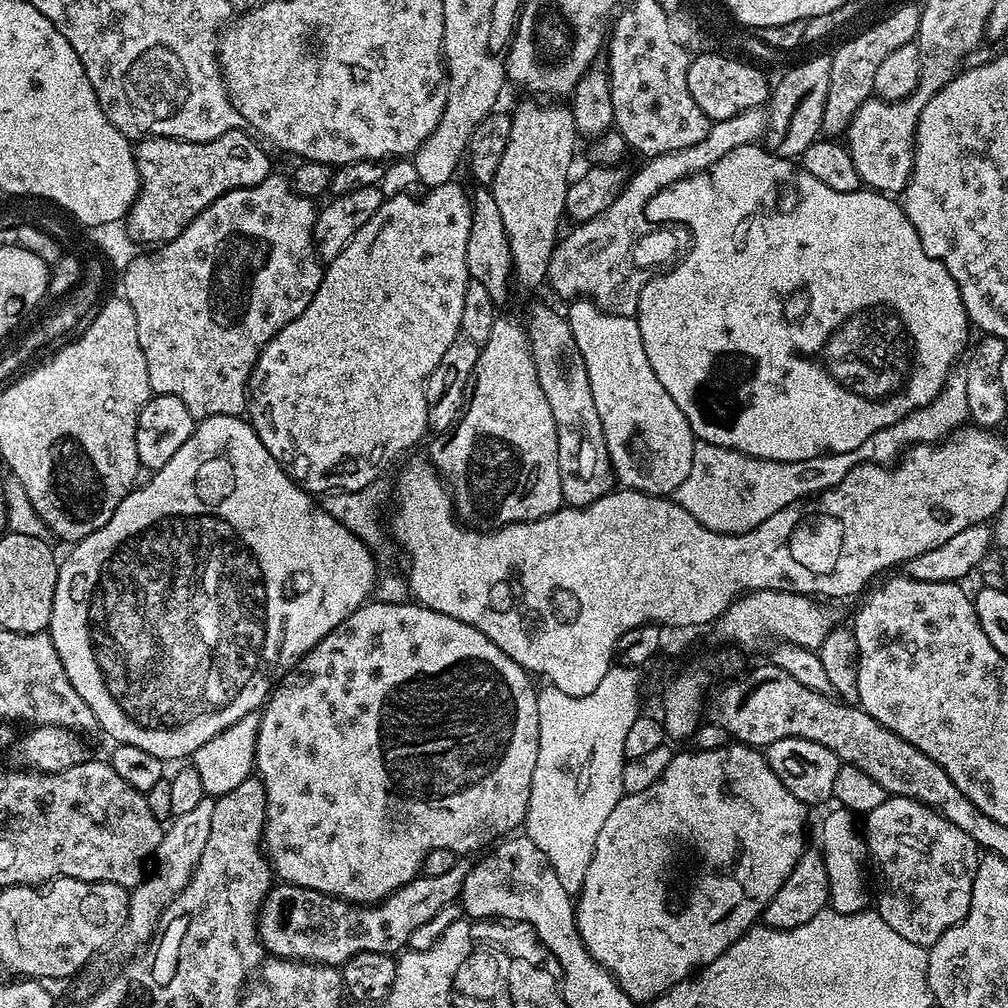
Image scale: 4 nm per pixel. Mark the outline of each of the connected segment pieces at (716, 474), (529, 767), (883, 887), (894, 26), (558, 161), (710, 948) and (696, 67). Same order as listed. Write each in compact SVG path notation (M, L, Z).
M950 374L942 390L927 406L878 430L853 452L815 456L802 462L774 462L747 456L733 448L697 442L690 474L686 474L686 482L678 486L674 499L712 532L749 532L754 526L766 522L770 514L778 514L778 510L786 506L836 488L838 482L842 482L842 478L846 478L846 474L850 474L850 470L858 465L891 465L912 445L933 445L955 433L968 419L966 378L962 374Z
M369 602L363 604L358 610L354 610L354 614L350 614L350 618L346 618L341 624L334 626L334 630L330 630L330 634L326 634L326 638L318 641L290 671L280 677L259 713L260 729L256 743L255 771L266 790L268 810L264 822L263 843L266 845L266 855L272 865L273 873L285 884L318 890L327 896L336 896L340 900L348 900L352 904L377 904L379 900L384 900L394 890L406 886L406 882L410 882L421 875L424 856L428 852L445 849L457 854L472 854L468 852L476 852L479 848L484 847L487 849L493 842L515 833L528 817L530 782L534 774L534 762L538 762L538 702L536 701L537 689L532 688L532 680L533 677L525 672L522 666L518 666L518 662L514 662L514 658L510 658L501 648L494 646L494 642L490 638L486 638L486 634L482 634L482 630L478 630L458 618L450 618L446 614L435 612L415 602L403 604Z
M888 796L877 809L867 814L862 824L862 835L868 845L870 868L876 871L880 893L874 904L886 926L891 926L909 942L930 946L946 930L966 918L970 910L970 894L974 890L974 874L980 865L981 849L966 830L958 830L954 822L942 818L935 808L927 808L917 800Z
M901 3L884 20L857 31L858 34L853 40L846 41L837 52L831 53L830 86L826 90L826 110L822 110L822 132L825 137L843 137L854 114L858 114L858 106L873 99L874 73L877 72L879 64L892 51L898 50L898 46L906 46L917 39L920 30L920 9L919 3Z
M532 102L520 104L516 112L511 113L510 142L506 142L506 151L502 154L502 163L498 174L494 174L490 191L494 202L498 202L498 211L502 214L502 226L506 226L506 238L512 255L512 271L515 283L524 288L536 288L545 283L550 254L554 254L556 242L561 235L560 219L565 219L564 203L568 193L572 159L576 156L578 133L571 107L560 102Z
M739 742L729 743L726 748L719 748L713 752L677 751L673 755L670 766L647 790L629 792L614 806L610 818L602 830L598 830L596 849L590 858L590 866L586 866L586 878L582 878L582 886L575 897L576 925L578 934L586 946L586 950L605 970L620 983L625 994L633 1002L647 1002L656 999L664 992L670 991L678 982L687 980L705 964L714 962L718 954L722 954L738 939L743 932L747 932L763 917L766 906L774 894L790 878L798 858L803 854L806 841L804 841L804 812L806 806L782 782L778 782L778 774L770 770L765 753L747 744Z
M717 50L693 55L688 61L686 74L686 82L690 86L694 102L698 102L698 110L702 110L702 114L706 114L712 122L734 118L734 114L767 105L770 95L770 80L768 84L762 69L747 64L752 63L747 59L732 54L723 56L722 53L723 51Z

